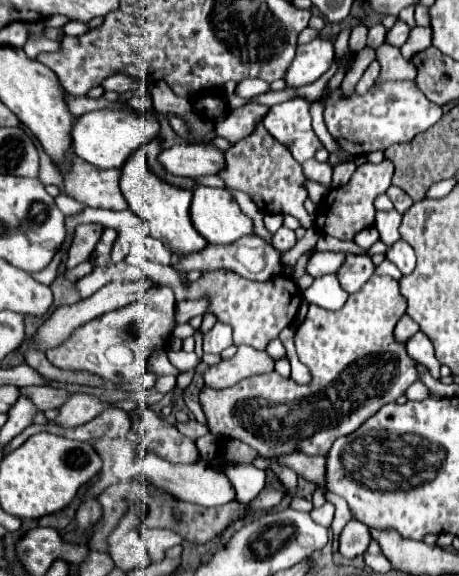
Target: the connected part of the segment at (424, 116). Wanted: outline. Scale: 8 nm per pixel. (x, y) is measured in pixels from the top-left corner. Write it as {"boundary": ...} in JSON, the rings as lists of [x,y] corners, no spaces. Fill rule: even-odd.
{"boundary":[[[394,81],[394,83],[384,83],[382,87],[370,89],[364,97],[352,95],[350,99],[342,99],[340,91],[334,91],[324,105],[324,121],[326,127],[330,131],[330,135],[334,137],[334,141],[348,151],[350,155],[362,155],[362,153],[370,153],[376,149],[386,149],[392,143],[406,143],[412,141],[414,135],[430,129],[434,123],[438,123],[438,119],[442,117],[442,107],[430,103],[424,93],[414,85],[414,81]]]}

